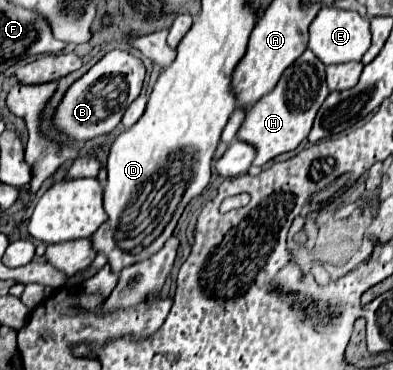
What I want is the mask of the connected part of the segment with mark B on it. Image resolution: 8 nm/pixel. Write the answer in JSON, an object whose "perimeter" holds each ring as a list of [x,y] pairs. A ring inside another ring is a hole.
{"perimeter":[[[109,51],[65,91],[59,107],[53,113],[53,127],[73,141],[89,141],[93,137],[111,133],[119,125],[127,107],[139,97],[143,77],[145,67],[141,59],[127,51]]]}

